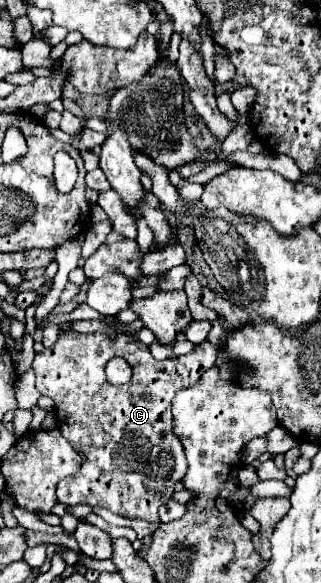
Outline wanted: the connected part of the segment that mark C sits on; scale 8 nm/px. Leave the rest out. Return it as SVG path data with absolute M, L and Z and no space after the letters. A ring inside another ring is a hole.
M63 331L51 349L37 353L33 359L37 389L41 395L49 395L55 401L55 419L59 431L63 431L63 437L75 447L75 451L79 451L79 455L83 455L83 467L73 477L67 477L63 483L59 483L57 499L65 505L101 505L129 519L159 523L157 509L171 499L175 481L181 481L187 473L183 443L173 433L173 397L177 391L195 385L203 371L215 367L217 351L217 347L205 341L193 353L157 361L153 359L149 345L133 335L115 335L109 339L103 333L83 335L77 331ZM117 355L127 359L133 367L133 377L127 385L111 385L105 379L105 363Z

